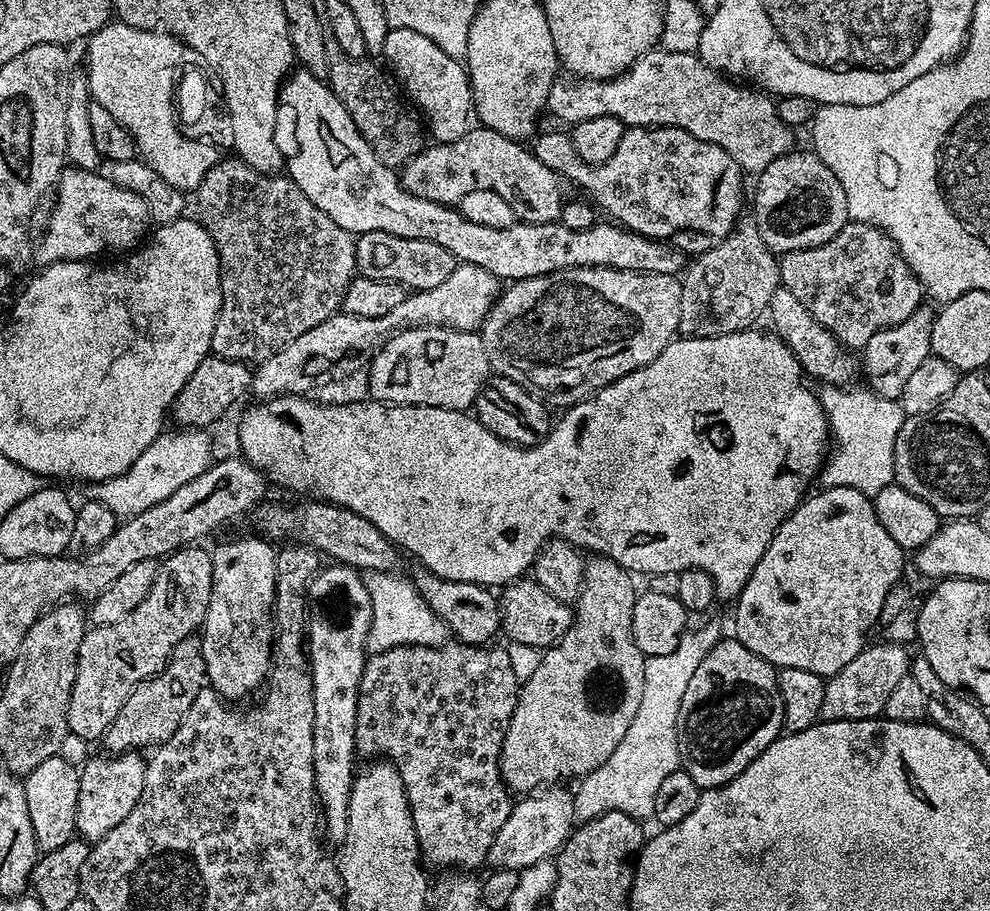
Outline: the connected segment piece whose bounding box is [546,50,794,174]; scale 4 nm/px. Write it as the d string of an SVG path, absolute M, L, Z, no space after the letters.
M647 52L633 62L627 72L612 80L557 79L548 95L546 108L558 119L565 120L568 126L586 118L609 116L618 118L625 126L681 128L702 142L722 146L722 150L726 150L726 154L730 154L748 174L759 174L774 162L774 158L782 158L794 148L794 128L779 116L777 101L769 93L717 72L696 52Z

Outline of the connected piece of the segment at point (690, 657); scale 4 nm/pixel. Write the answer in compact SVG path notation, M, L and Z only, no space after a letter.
M716 624L694 628L685 630L678 646L670 650L670 654L645 659L642 702L638 705L638 714L634 714L634 722L630 722L630 730L626 730L622 742L618 742L614 754L610 754L598 770L579 781L580 789L574 792L577 821L593 820L607 812L621 812L637 818L652 816L654 797L658 795L663 780L681 767L678 729L682 694L686 694L686 686L690 686L690 678L694 678L694 670L698 670L702 658L706 658L706 654L710 654L722 638Z

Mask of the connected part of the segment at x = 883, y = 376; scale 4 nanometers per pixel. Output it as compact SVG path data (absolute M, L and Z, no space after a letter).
M922 306L914 310L906 322L900 322L898 326L882 330L870 338L870 342L862 350L862 372L868 375L867 387L876 395L887 400L899 400L902 390L906 390L906 378L926 362L931 353L930 330L932 329L933 309Z

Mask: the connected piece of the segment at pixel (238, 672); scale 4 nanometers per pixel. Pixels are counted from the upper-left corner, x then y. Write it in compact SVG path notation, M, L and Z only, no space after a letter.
M259 535L244 536L241 540L228 540L225 544L220 544L217 548L211 549L212 553L212 589L210 590L210 606L206 610L206 618L199 633L200 645L202 646L202 658L206 662L206 680L211 688L224 697L229 702L240 702L247 692L252 692L256 687L263 685L268 679L268 673L272 666L272 649L274 647L274 637L278 631L276 626L276 553L277 549L269 541Z

